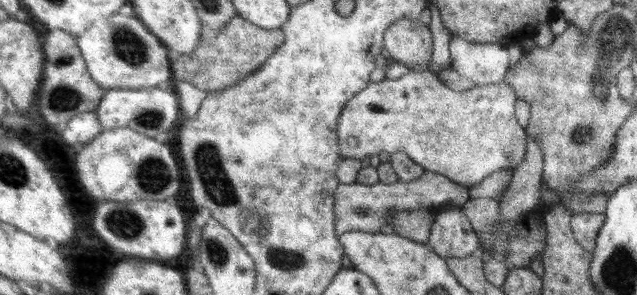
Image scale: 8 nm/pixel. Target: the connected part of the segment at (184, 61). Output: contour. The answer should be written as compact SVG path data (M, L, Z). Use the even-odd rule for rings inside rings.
M233 17L223 30L215 31L202 24L199 46L191 54L180 54L177 60L173 60L173 56L169 59L173 78L187 81L199 90L223 90L259 69L283 41L284 32L281 29L267 30L243 17Z

